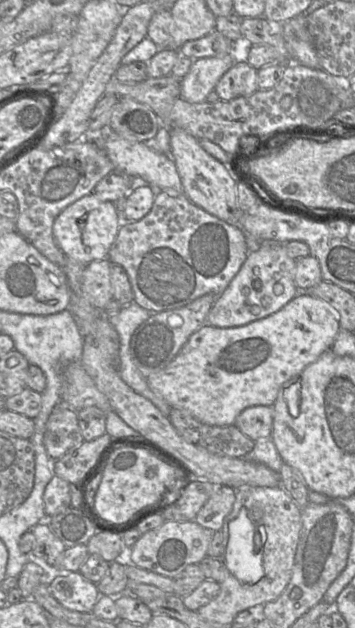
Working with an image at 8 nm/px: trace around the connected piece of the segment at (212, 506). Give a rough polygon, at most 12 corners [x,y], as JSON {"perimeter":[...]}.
{"perimeter":[[222,486],[194,521],[220,531],[232,511],[236,490]]}

